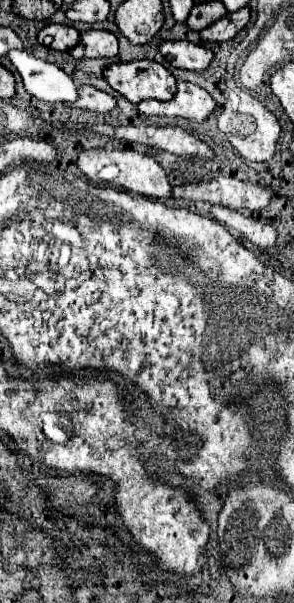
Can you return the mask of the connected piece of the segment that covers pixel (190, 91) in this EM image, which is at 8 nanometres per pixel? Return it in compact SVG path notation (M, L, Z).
M177 82L177 92L171 100L143 100L137 104L137 108L147 116L177 116L201 122L215 110L215 100L201 86L191 82Z

